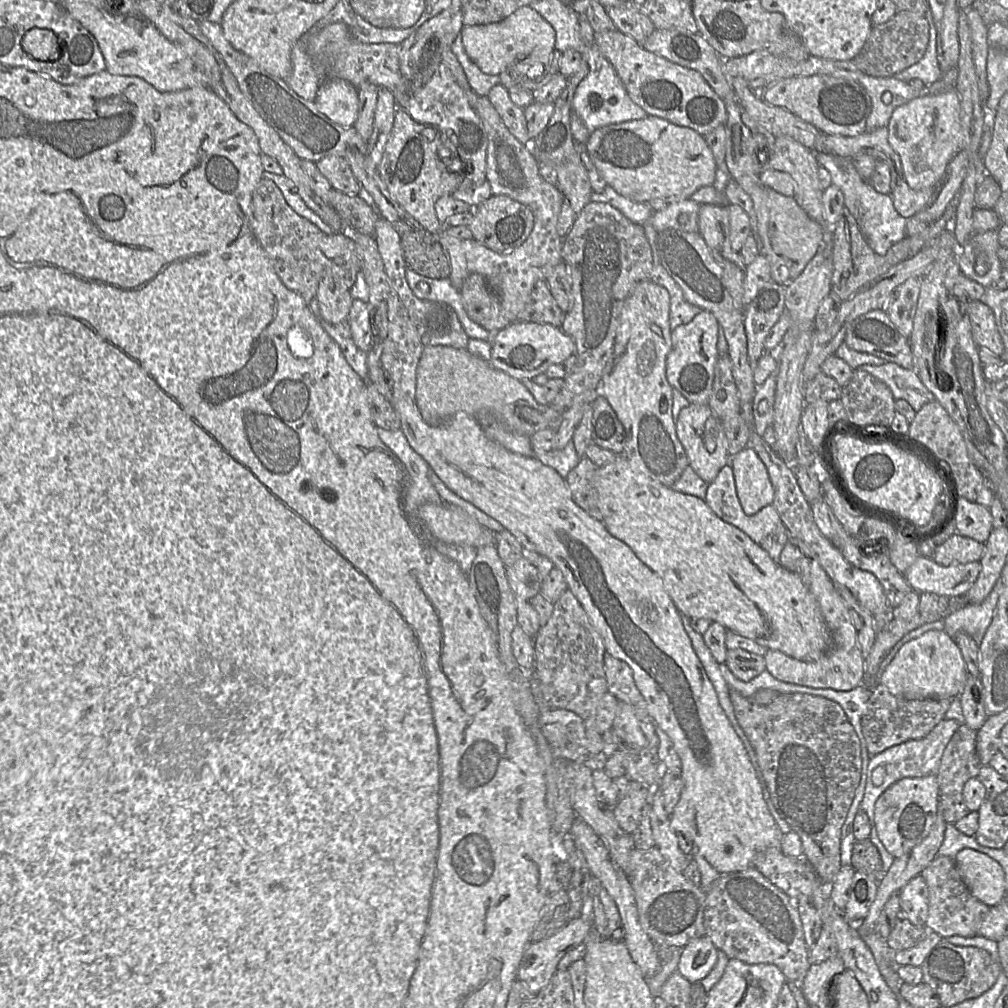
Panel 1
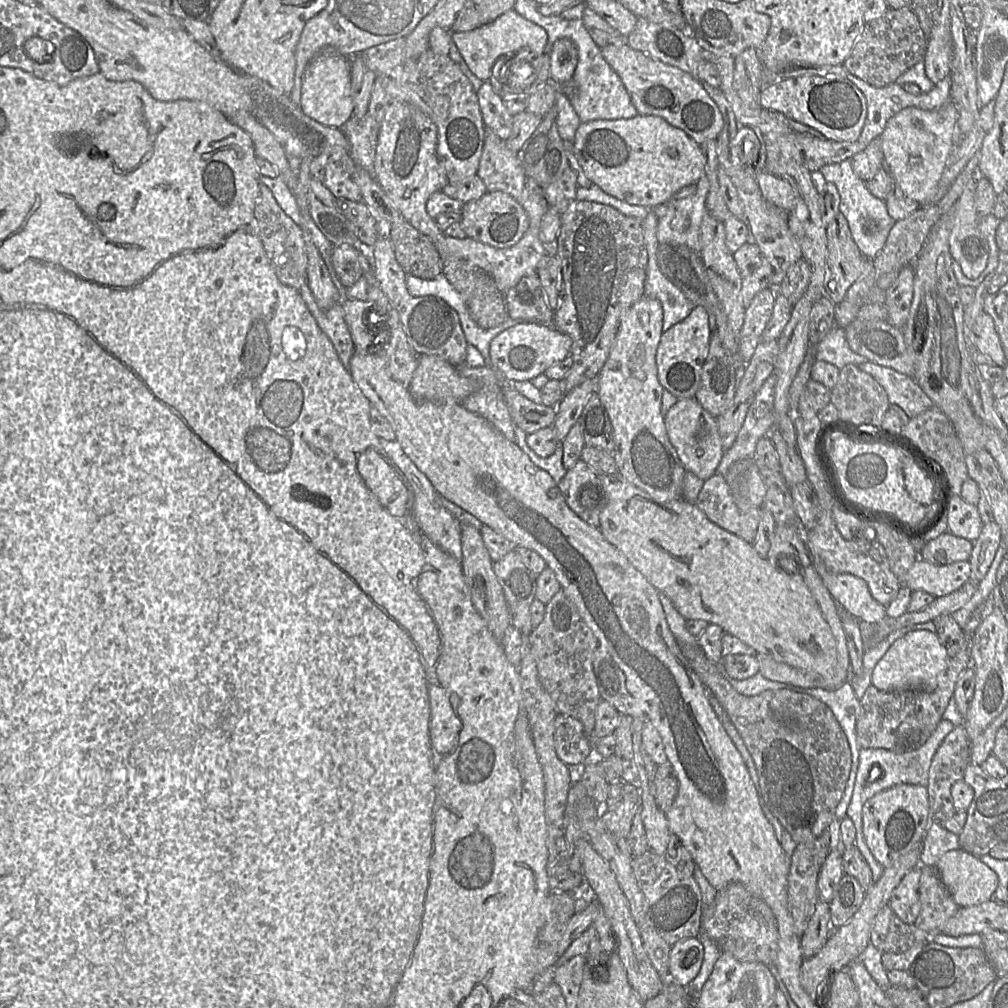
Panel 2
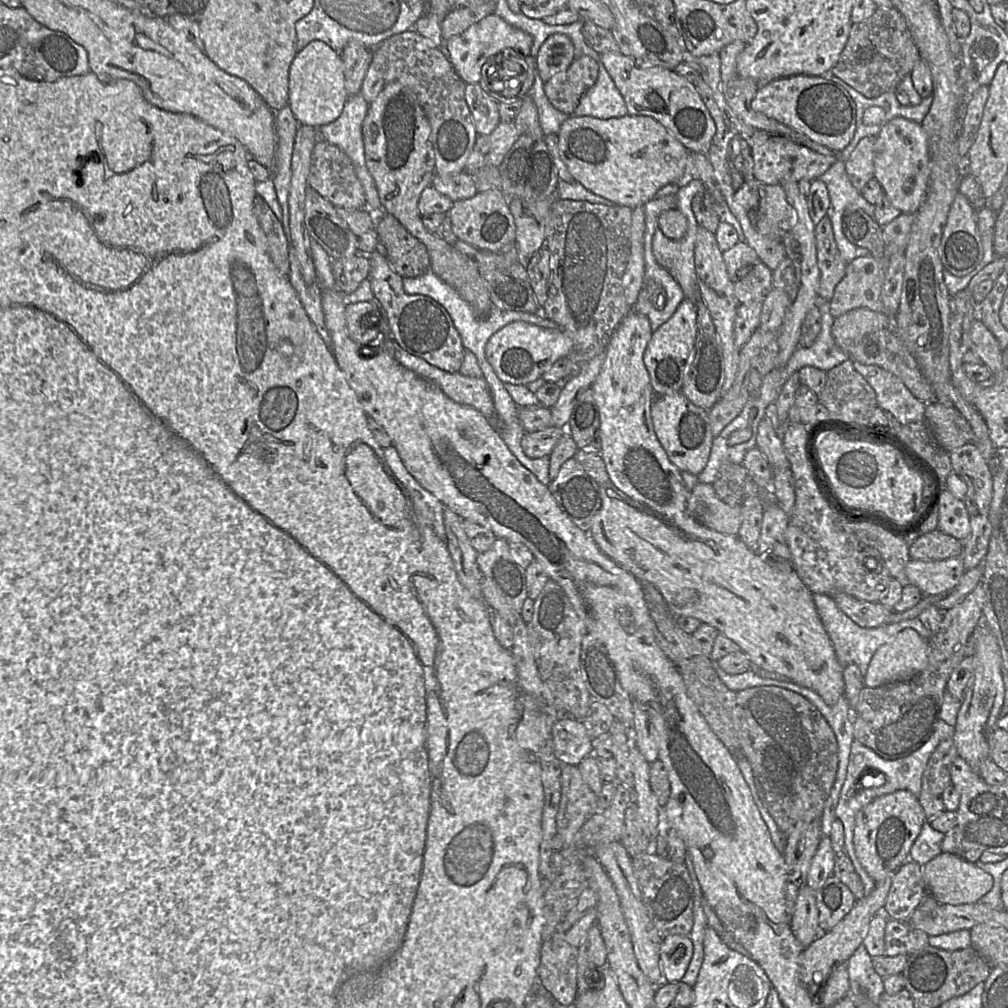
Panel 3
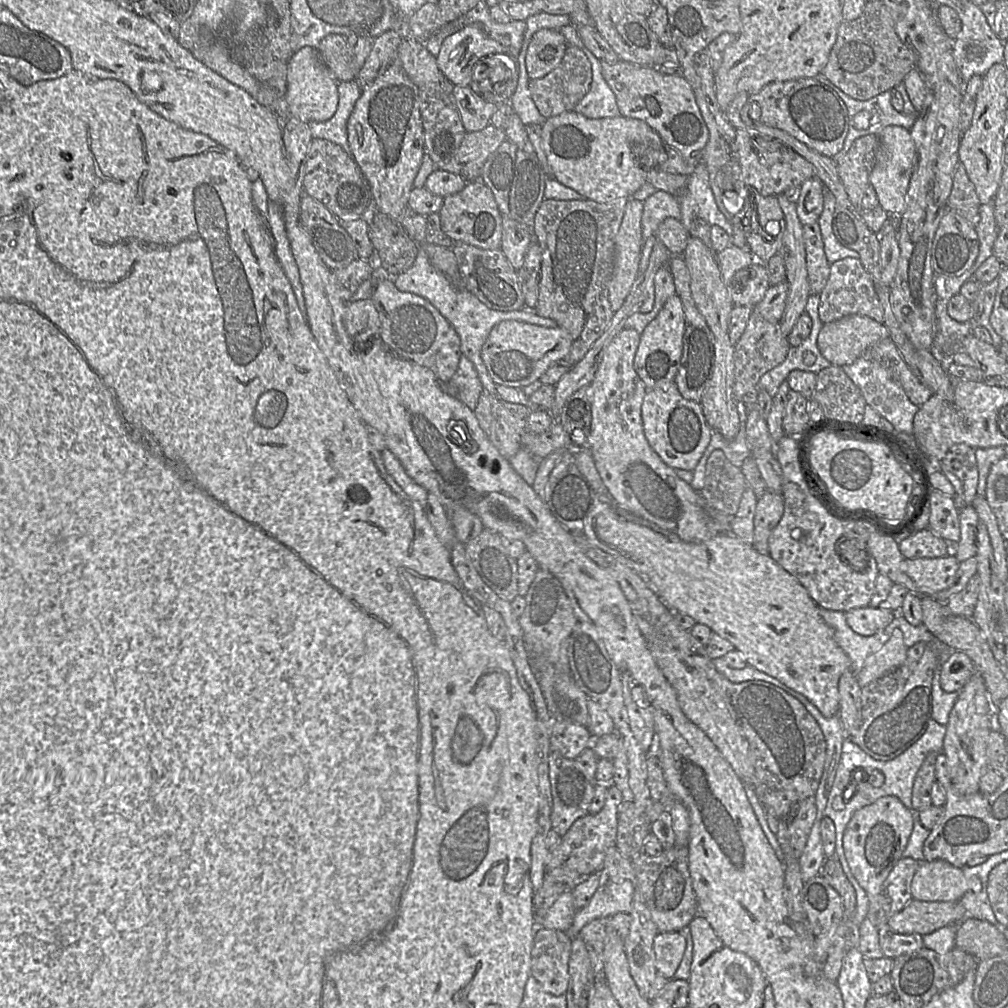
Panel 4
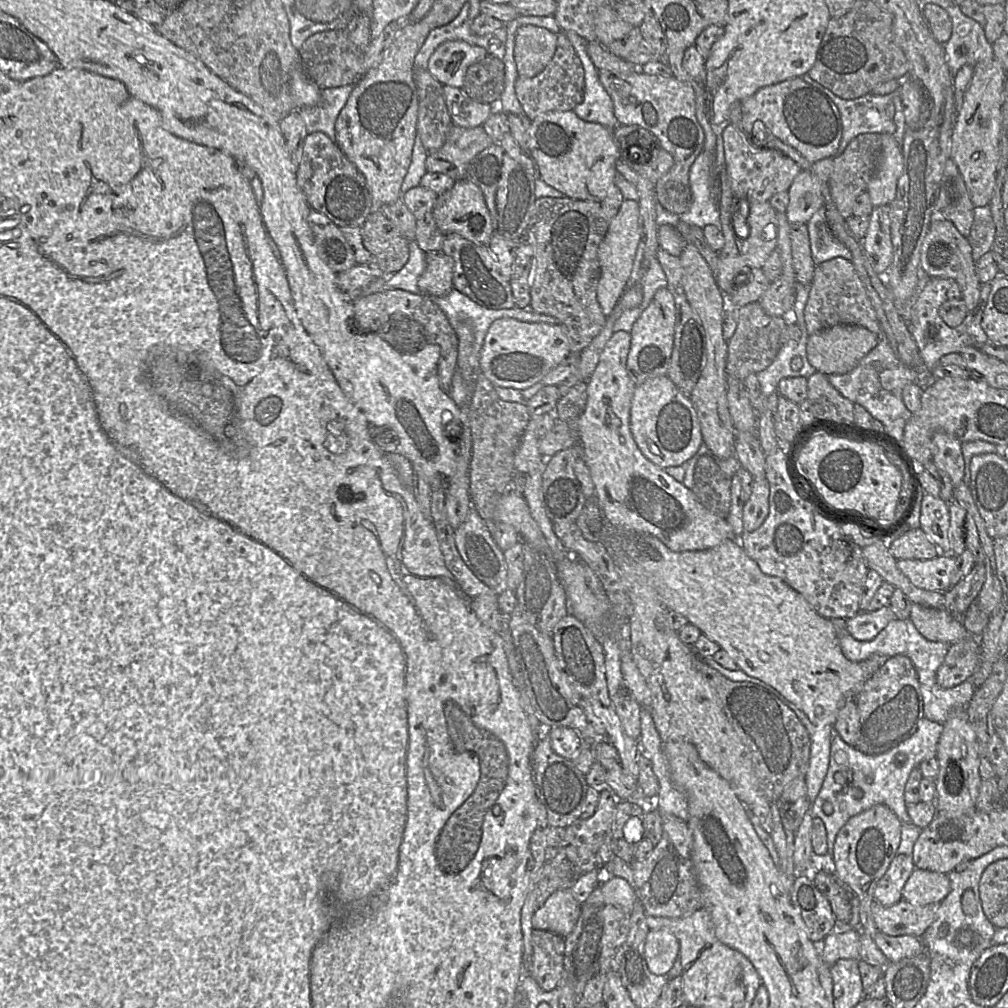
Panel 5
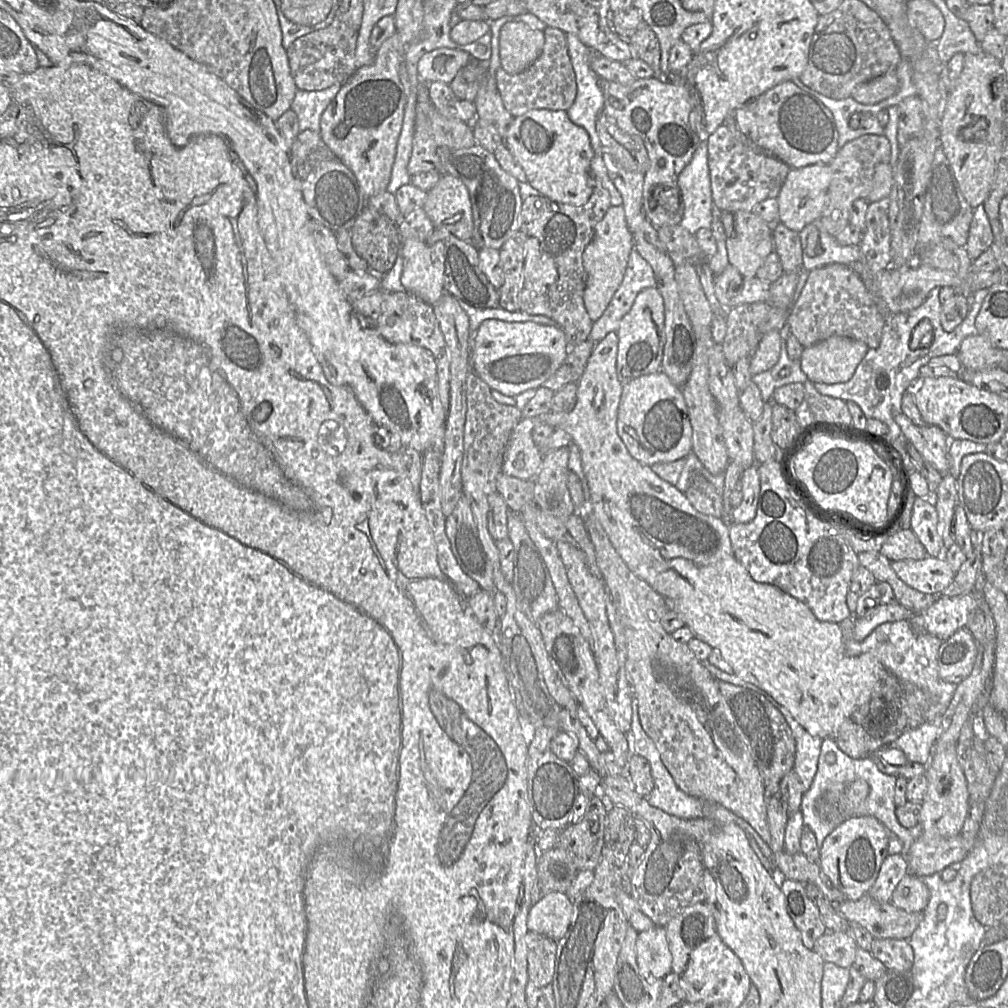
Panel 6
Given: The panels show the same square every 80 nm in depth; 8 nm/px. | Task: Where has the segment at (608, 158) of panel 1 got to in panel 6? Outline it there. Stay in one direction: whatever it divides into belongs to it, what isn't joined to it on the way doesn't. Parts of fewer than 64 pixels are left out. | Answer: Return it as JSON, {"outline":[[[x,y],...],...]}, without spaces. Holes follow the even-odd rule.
{"outline":[[[530,110],[514,117],[503,136],[503,143],[522,167],[534,189],[554,202],[580,206],[592,194],[591,161],[595,152],[588,132],[575,125],[567,111]]]}

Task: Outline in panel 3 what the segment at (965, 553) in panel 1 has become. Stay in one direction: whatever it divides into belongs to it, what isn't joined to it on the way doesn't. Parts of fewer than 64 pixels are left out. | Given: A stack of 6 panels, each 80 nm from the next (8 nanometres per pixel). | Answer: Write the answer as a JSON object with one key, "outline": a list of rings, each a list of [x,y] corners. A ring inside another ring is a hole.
{"outline":[[[934,530],[916,537],[909,543],[911,559],[918,560],[945,560],[952,557],[961,557],[964,542]]]}

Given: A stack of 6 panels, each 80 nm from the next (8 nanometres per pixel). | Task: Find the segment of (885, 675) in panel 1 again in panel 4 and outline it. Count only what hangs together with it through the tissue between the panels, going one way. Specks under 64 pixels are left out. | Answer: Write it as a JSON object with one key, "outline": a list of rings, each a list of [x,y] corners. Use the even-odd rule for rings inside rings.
{"outline":[[[895,629],[886,644],[870,654],[861,671],[856,673],[859,685],[863,687],[900,667],[906,660],[907,651],[901,630]]]}

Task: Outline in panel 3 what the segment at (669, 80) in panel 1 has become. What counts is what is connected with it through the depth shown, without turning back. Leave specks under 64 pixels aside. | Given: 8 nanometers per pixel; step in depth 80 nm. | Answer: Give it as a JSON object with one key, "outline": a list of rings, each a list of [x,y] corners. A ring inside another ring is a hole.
{"outline":[[[620,52],[602,53],[600,61],[623,96],[629,115],[652,117],[690,153],[707,154],[716,125],[692,82],[672,69],[641,65]]]}

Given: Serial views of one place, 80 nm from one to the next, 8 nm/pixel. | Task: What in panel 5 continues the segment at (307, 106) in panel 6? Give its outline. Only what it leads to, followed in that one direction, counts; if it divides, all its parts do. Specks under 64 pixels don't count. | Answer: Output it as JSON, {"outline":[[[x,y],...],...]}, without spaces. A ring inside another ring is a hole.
{"outline":[[[354,85],[325,88],[321,90],[321,101],[313,107],[297,109],[308,133],[322,132],[331,140],[335,139],[335,123],[345,106]]]}

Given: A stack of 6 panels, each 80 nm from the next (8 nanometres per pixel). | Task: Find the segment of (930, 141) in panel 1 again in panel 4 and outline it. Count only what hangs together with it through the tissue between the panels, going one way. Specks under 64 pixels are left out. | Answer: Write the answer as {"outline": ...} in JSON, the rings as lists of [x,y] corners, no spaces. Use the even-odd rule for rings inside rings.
{"outline":[[[886,126],[878,135],[879,149],[869,177],[879,200],[879,206],[891,216],[900,216],[906,208],[906,193],[915,165],[916,149],[910,130],[902,126]]]}

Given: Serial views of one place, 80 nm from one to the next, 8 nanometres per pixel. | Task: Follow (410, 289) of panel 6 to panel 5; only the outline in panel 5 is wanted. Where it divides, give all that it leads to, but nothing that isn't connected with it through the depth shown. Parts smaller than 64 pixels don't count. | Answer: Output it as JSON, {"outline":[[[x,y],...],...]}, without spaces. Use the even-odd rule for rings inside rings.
{"outline":[[[440,251],[426,254],[426,268],[418,279],[418,287],[426,296],[444,296],[453,288],[453,260]]]}

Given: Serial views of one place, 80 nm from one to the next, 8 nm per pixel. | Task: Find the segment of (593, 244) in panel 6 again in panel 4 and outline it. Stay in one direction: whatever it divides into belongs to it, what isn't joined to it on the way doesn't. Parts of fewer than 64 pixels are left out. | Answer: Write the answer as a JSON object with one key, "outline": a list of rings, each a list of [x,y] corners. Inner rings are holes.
{"outline":[[[627,199],[623,219],[615,238],[615,262],[607,285],[613,311],[624,303],[638,274],[642,249],[641,217],[644,201]]]}

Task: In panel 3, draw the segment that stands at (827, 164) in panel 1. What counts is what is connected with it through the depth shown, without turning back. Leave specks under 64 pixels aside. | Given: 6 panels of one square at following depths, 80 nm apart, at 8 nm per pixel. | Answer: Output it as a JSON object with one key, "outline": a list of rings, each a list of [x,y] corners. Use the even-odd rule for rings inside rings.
{"outline":[[[837,160],[819,178],[828,189],[830,206],[826,217],[833,226],[835,240],[842,259],[848,263],[858,257],[883,257],[883,227],[874,219],[876,205],[869,203],[863,197],[862,192],[853,186],[845,169],[845,161]]]}

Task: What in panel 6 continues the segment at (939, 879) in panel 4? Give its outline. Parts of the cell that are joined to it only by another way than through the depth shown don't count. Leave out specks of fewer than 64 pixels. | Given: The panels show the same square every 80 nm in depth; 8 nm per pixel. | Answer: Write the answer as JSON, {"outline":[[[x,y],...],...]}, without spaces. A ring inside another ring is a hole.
{"outline":[[[907,873],[896,886],[890,903],[907,912],[921,912],[927,906],[930,891],[923,880]]]}

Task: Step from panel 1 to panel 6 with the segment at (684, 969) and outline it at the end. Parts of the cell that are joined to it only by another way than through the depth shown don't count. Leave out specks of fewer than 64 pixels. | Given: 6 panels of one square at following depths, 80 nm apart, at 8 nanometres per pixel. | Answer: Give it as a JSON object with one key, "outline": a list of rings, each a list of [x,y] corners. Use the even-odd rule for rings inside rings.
{"outline":[[[653,927],[638,933],[636,959],[645,978],[663,979],[672,970],[672,953],[664,927]]]}

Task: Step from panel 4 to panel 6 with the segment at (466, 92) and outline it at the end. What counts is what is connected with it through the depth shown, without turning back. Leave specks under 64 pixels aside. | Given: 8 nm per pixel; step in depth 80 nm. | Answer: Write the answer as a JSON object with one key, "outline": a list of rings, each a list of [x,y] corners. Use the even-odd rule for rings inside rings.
{"outline":[[[430,82],[427,89],[430,101],[441,115],[467,124],[472,124],[476,120],[477,112],[474,102],[457,98],[449,85],[442,82]]]}

